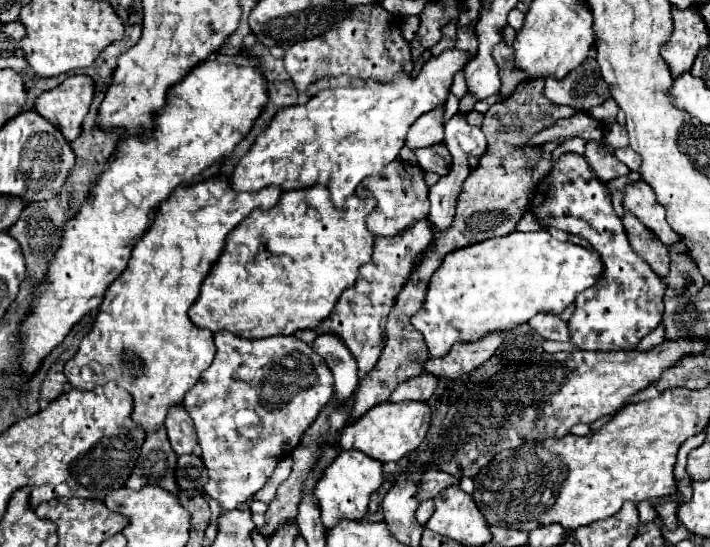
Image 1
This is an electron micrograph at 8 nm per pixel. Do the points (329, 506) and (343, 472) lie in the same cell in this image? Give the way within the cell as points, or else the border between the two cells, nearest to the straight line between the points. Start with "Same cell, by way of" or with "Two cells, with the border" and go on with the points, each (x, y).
Same cell, by way of (328, 487)

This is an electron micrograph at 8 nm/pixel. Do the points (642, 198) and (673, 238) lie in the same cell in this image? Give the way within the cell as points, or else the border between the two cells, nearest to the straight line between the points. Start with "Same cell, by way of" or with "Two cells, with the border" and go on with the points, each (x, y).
Same cell, by way of (653, 222)

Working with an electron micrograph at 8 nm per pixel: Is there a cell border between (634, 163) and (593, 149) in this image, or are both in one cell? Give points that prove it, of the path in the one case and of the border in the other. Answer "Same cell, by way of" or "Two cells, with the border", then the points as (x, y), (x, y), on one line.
Two cells, with the border (614, 155), (620, 162), (623, 162), (626, 166), (628, 166), (628, 168), (631, 171)

